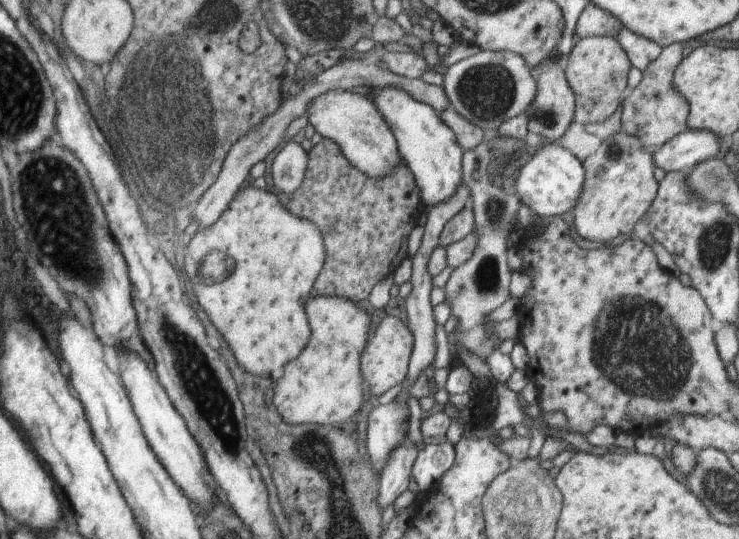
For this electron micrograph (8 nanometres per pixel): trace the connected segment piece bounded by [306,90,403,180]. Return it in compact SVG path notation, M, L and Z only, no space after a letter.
M331 90L320 94L308 104L308 120L315 132L324 138L333 139L334 143L345 151L346 158L354 163L362 174L368 174L372 180L386 178L403 159L398 154L396 140L388 128L389 123L382 118L378 107L366 94L355 91Z

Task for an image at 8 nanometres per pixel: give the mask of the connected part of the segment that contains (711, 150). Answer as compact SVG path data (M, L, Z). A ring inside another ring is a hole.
M686 129L659 148L655 148L654 162L664 172L691 171L699 163L716 156L720 145L718 136L710 130Z

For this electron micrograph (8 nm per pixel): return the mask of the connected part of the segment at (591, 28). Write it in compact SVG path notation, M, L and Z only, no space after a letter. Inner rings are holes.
M589 2L576 22L575 33L580 38L590 36L616 37L620 28L622 28L622 22L618 18L614 18L610 12L606 12L596 4Z

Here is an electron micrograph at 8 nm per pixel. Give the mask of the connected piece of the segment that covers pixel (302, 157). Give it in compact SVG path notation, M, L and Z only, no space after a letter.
M292 139L284 141L269 159L272 184L288 195L296 192L302 184L309 160L310 154L300 143Z

